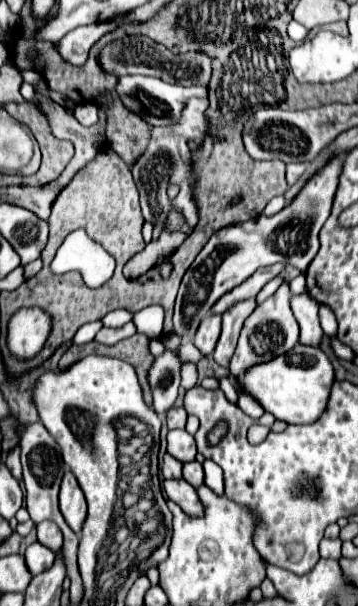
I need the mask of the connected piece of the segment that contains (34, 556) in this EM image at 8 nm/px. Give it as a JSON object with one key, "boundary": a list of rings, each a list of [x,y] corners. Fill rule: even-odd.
{"boundary":[[[33,543],[27,547],[25,551],[25,561],[27,561],[27,567],[33,575],[39,575],[41,571],[49,569],[55,561],[55,553],[51,549],[47,549],[45,545],[41,543]]]}

